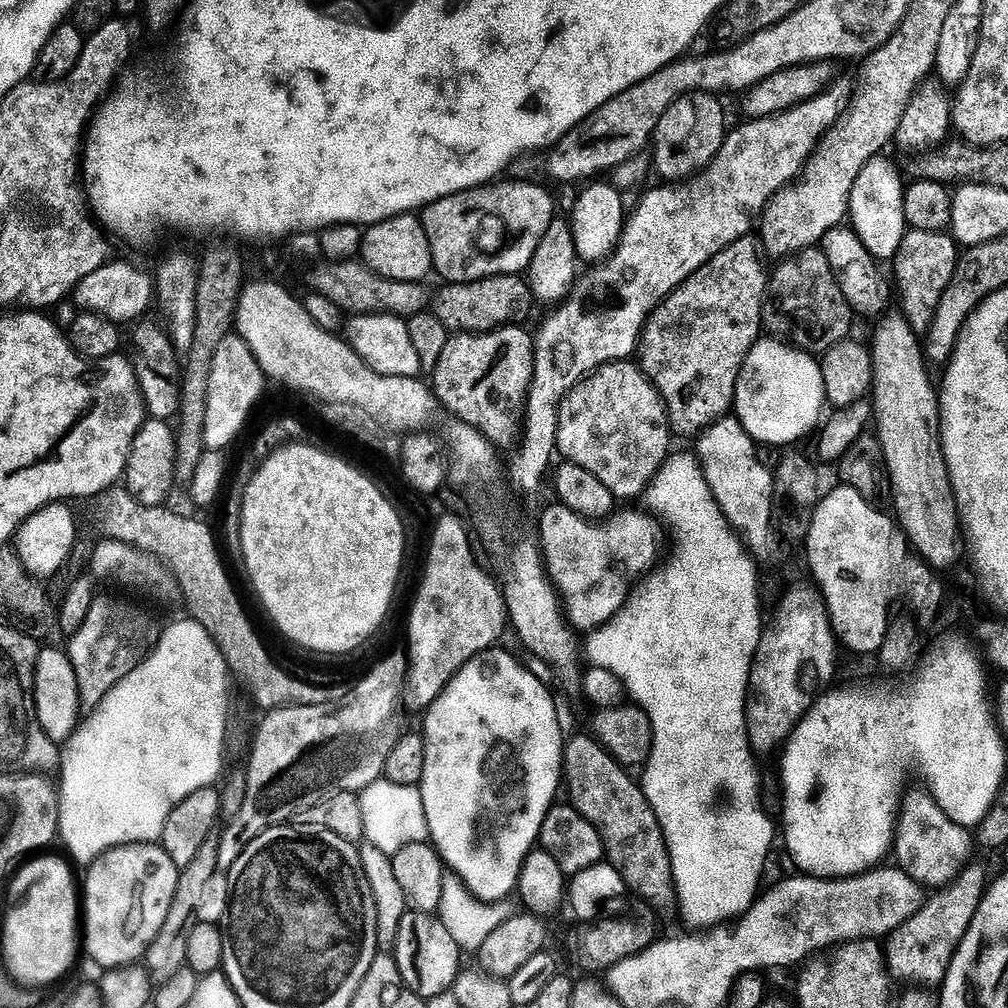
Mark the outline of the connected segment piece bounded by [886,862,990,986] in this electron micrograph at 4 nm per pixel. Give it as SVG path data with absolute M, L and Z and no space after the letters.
M974 863L965 866L955 881L933 891L921 909L887 937L886 967L893 981L914 979L912 981L924 986L943 985L950 962L962 938L966 938L974 922L974 914L978 914L978 906L990 887L987 870Z

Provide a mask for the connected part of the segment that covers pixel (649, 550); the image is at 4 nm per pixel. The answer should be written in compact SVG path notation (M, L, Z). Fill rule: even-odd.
M559 502L553 505L553 508L546 509L544 513L541 511L538 516L539 551L544 552L542 563L548 579L552 581L562 601L562 611L569 625L577 633L581 632L580 634L594 632L604 624L610 623L623 610L638 582L643 581L657 567L655 564L660 556L660 526L662 527L662 524L659 519L653 518L644 510L641 512L620 510L597 522L578 515L577 512L565 508Z

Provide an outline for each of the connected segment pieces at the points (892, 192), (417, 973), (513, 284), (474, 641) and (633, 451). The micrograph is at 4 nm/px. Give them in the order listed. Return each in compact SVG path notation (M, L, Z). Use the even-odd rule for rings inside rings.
M885 158L869 161L857 181L854 182L850 199L850 224L856 229L860 241L864 243L865 253L892 252L896 254L904 247L905 237L910 231L907 216L904 213L904 195L906 184L900 181L902 172Z
M405 912L394 955L406 986L410 986L410 990L414 990L426 1002L432 1002L435 996L443 992L447 993L456 983L457 974L462 971L460 947L454 938L450 938L450 930L446 930L439 915L431 912Z
M523 275L487 276L474 282L445 283L444 289L430 300L430 311L452 334L495 332L497 328L520 326L538 301L532 285Z
M426 560L424 568L426 572L422 580L422 586L416 594L416 600L410 614L408 624L408 648L406 647L407 661L409 664L406 681L402 690L402 702L409 708L423 713L425 708L433 704L440 696L441 690L456 676L457 672L482 653L482 646L487 650L488 640L496 644L501 639L504 628L507 629L507 601L503 591L499 590L495 579L486 582L474 582L474 578L462 578L462 576L446 576L448 564L438 564L436 560Z
M617 362L609 364L593 373L580 384L573 388L571 395L564 400L563 407L560 408L560 425L558 428L558 438L556 439L556 451L569 464L582 466L582 470L590 470L610 494L616 496L617 501L632 500L643 497L644 493L651 487L652 481L660 473L660 469L668 463L672 448L673 425L668 416L668 407L664 404L664 399L659 394L653 395L652 400L652 420L644 412L636 416L636 421L631 424L632 408L628 404L623 404L620 399L624 396L624 388L632 384L632 392L638 399L644 400L648 396L648 386L650 390L650 380L643 371L624 372L625 365Z

